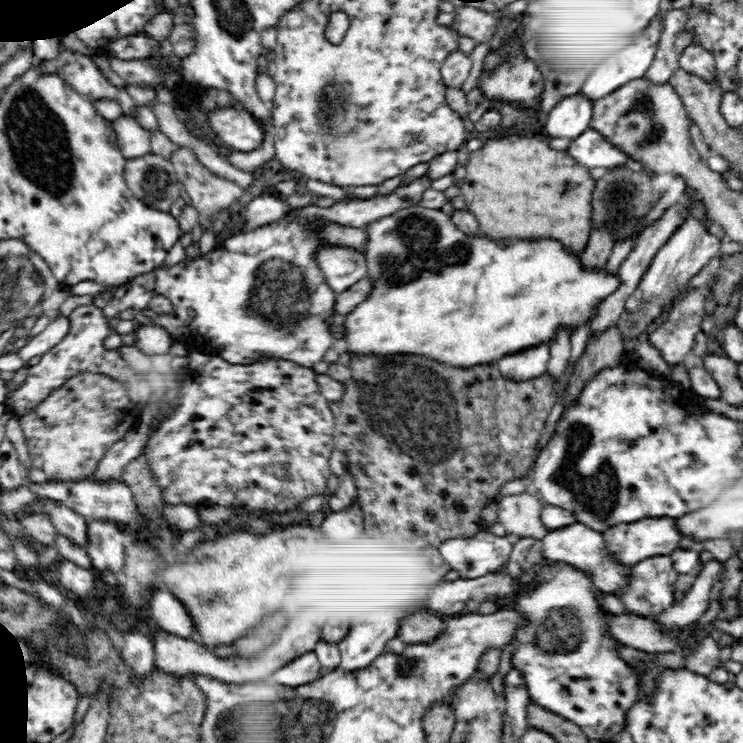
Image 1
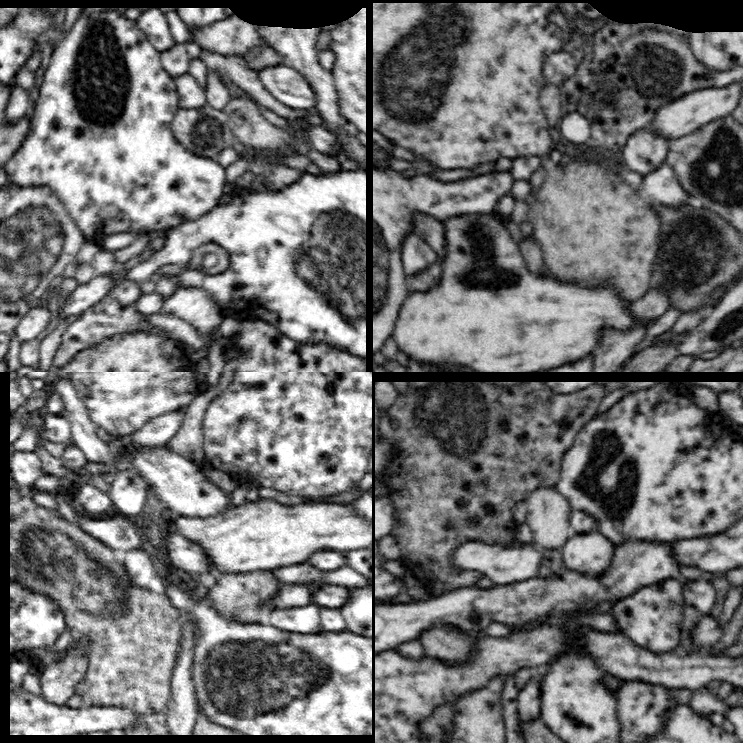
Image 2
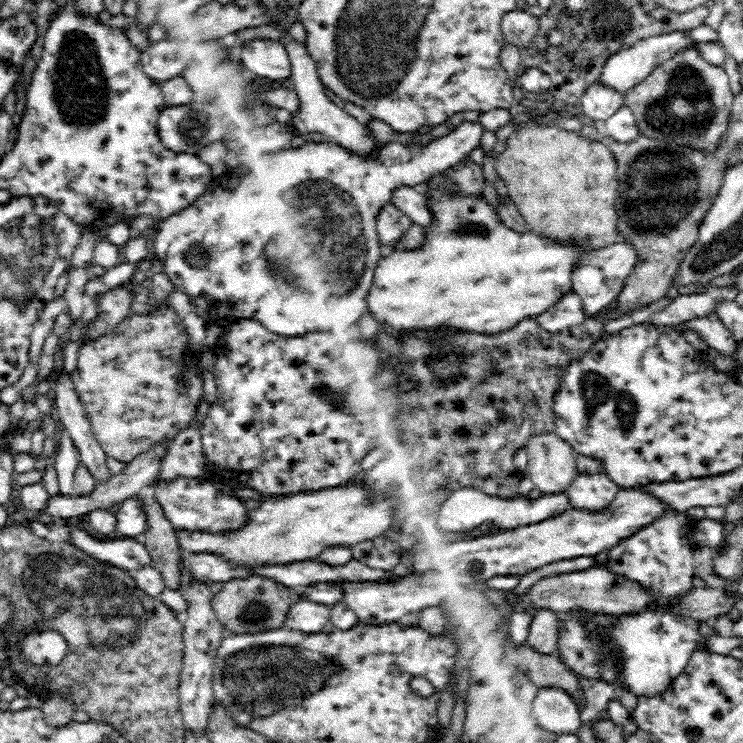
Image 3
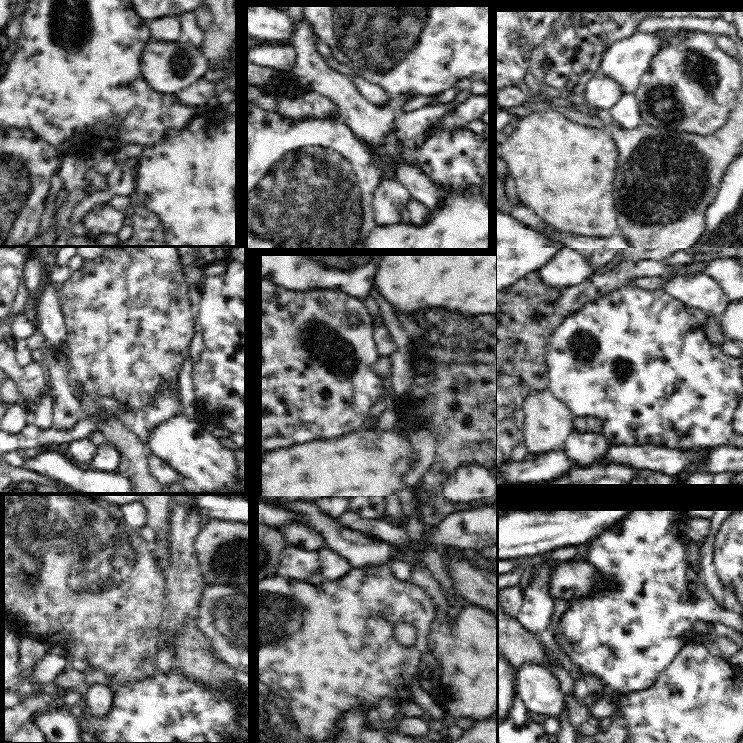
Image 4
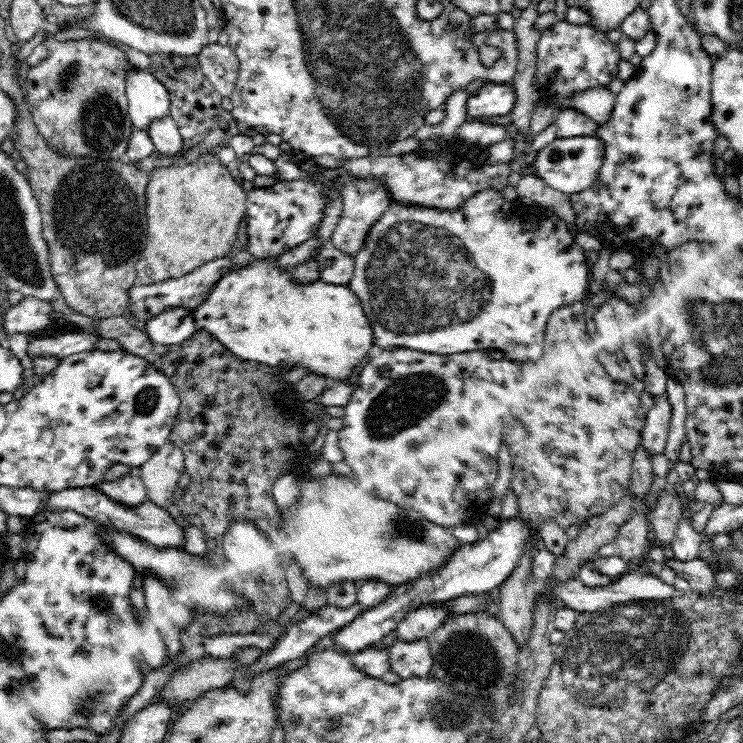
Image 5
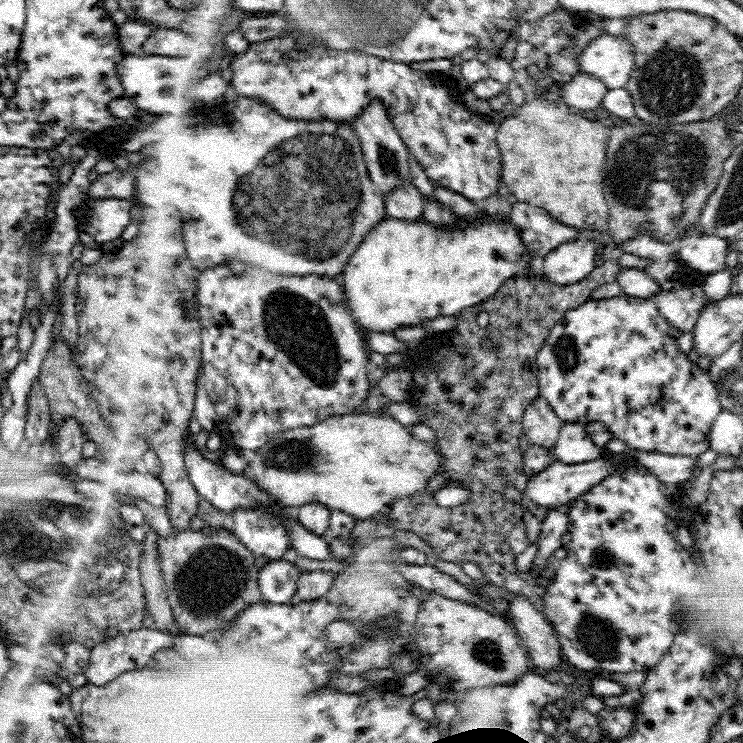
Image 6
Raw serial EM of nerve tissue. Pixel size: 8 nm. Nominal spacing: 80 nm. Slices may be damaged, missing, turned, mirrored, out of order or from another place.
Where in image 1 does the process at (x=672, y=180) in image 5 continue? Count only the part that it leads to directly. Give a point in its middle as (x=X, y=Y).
(x=55, y=169)

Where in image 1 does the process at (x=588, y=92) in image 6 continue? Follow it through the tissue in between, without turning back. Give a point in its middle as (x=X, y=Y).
(x=572, y=117)

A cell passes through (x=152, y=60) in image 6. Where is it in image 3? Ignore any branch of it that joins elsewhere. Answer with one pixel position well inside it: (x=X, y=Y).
(x=188, y=129)

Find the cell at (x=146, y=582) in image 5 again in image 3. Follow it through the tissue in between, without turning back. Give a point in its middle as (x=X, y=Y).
(x=544, y=634)

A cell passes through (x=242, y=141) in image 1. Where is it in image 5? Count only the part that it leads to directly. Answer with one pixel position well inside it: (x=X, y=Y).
(x=490, y=101)

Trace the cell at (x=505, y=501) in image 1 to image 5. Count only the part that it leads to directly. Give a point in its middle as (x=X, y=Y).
(x=161, y=474)

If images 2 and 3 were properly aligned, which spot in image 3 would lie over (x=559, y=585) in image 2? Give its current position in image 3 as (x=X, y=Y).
(x=562, y=532)

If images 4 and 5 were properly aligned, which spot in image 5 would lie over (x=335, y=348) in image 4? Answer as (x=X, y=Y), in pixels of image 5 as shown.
(x=395, y=404)

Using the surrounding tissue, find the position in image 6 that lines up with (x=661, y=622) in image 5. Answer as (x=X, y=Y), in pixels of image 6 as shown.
(x=28, y=521)

